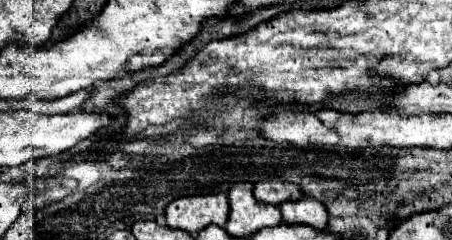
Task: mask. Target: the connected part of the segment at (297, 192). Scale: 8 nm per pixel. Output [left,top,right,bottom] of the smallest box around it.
[254,182,302,206]

